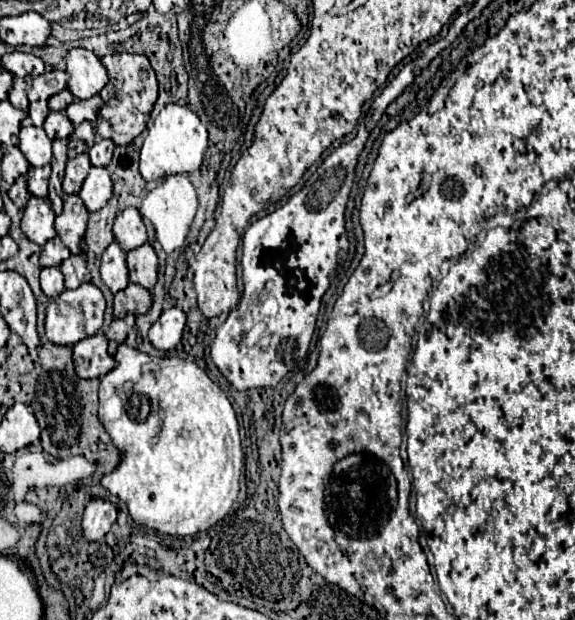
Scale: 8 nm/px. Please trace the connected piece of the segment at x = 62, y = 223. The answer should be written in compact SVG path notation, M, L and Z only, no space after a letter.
M68 195L64 199L64 211L56 217L54 227L56 227L56 233L60 235L62 243L74 255L80 253L80 241L86 231L86 221L88 221L88 211L86 211L82 199L78 195Z

